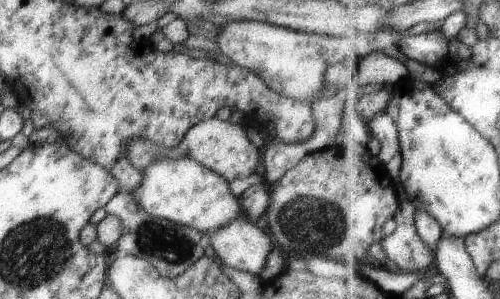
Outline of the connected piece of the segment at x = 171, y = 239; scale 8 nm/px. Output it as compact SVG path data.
M118 192L107 204L105 210L121 220L122 235L117 242L119 254L129 254L137 258L144 258L154 265L165 278L174 279L183 274L192 264L204 255L201 246L203 234L195 228L181 226L171 220L157 218L145 212L133 198L132 193Z

